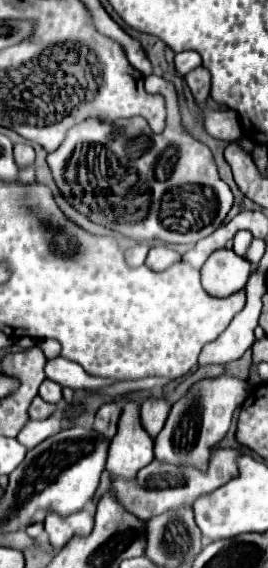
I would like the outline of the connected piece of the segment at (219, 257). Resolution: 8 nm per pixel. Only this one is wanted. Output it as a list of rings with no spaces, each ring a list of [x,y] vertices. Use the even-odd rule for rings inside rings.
[[[231,249],[215,251],[201,269],[201,283],[213,297],[229,297],[245,289],[251,275],[251,263]]]

